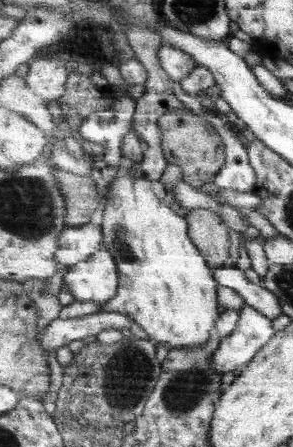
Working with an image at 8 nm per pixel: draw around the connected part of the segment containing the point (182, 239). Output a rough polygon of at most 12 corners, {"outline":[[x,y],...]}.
{"outline":[[123,158],[103,203],[103,311],[206,346],[218,287],[171,189]]}

